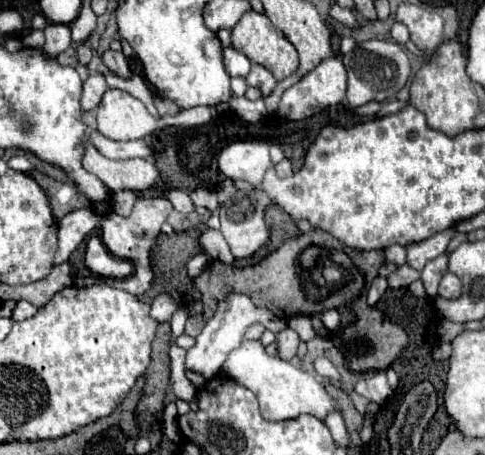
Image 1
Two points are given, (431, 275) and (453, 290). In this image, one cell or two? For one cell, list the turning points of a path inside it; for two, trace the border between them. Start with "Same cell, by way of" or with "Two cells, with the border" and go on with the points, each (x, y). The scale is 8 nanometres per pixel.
Two cells, with the border (437, 299), (439, 283), (441, 282), (443, 275), (446, 272), (448, 272)

